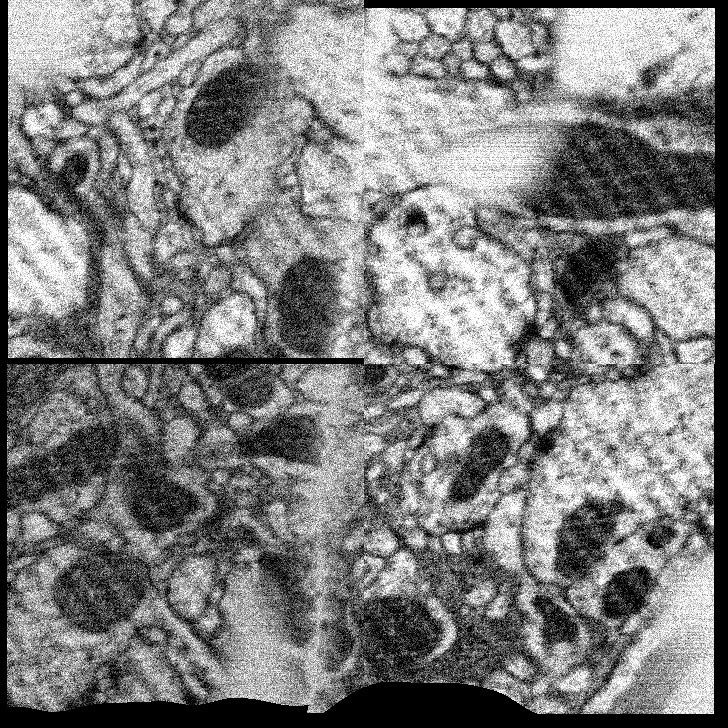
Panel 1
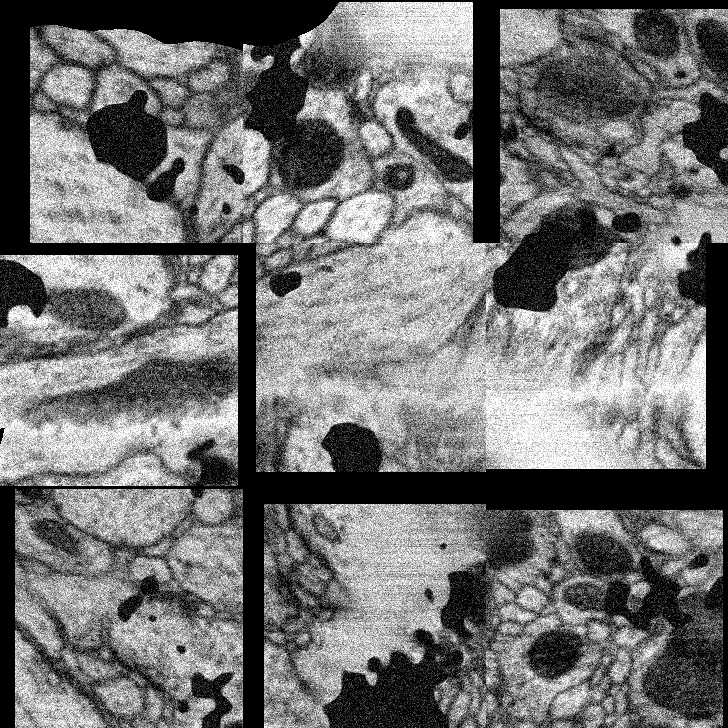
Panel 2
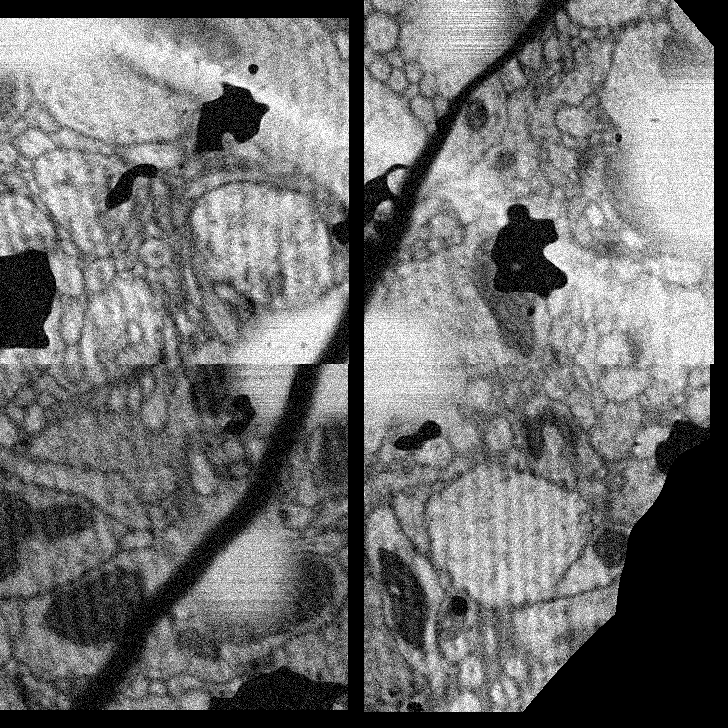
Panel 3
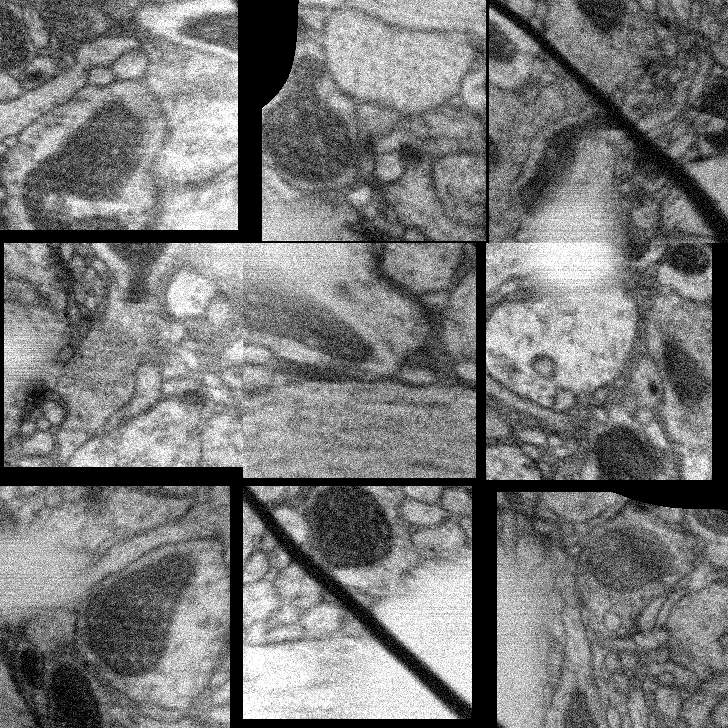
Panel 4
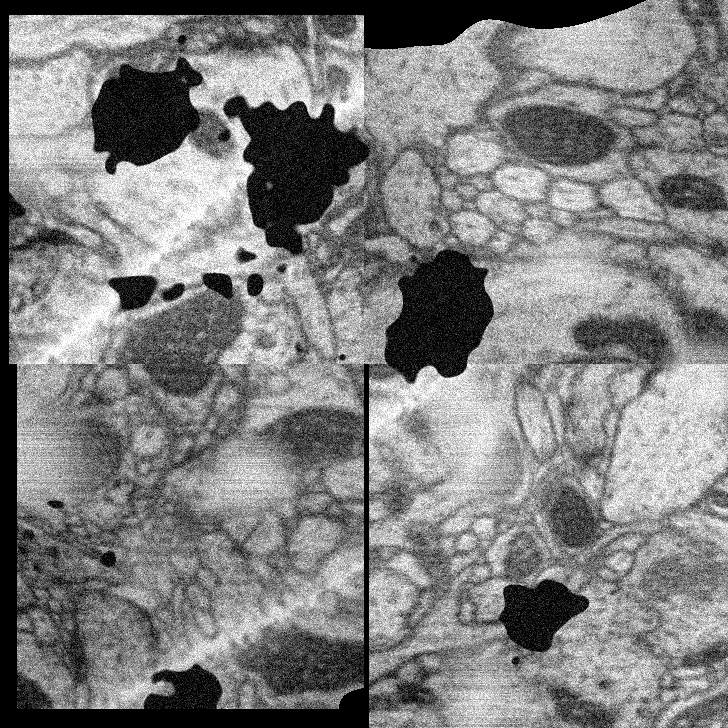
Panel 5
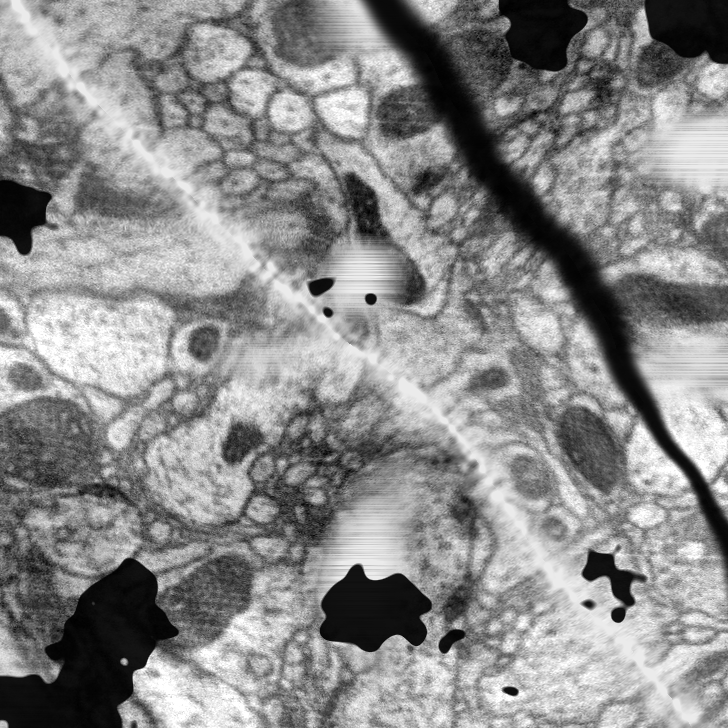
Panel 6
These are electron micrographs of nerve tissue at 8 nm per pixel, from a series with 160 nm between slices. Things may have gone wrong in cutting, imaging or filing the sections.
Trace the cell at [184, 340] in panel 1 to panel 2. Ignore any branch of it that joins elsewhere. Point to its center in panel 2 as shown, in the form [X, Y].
[659, 539]

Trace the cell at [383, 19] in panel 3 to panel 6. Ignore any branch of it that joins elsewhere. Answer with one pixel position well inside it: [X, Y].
[185, 149]

